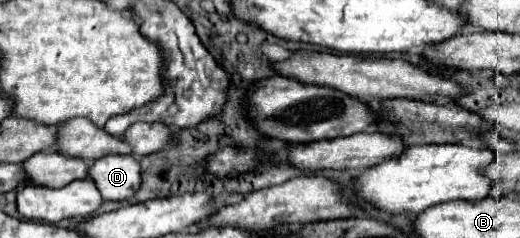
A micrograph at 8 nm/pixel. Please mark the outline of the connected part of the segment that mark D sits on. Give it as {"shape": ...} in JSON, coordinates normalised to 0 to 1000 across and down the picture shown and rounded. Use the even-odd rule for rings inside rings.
{"shape":[[[210,651],[171,702],[171,744],[183,761],[198,836],[240,845],[271,794],[271,718],[260,660]]]}

